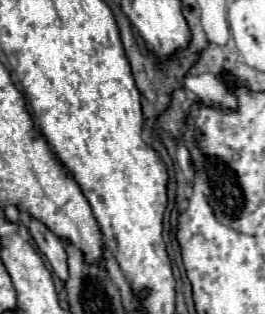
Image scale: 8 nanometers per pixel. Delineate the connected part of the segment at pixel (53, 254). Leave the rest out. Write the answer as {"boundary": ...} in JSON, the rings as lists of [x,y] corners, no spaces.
{"boundary":[[[30,220],[30,226],[28,226],[34,242],[38,244],[40,252],[48,258],[54,274],[66,282],[68,280],[68,256],[66,256],[66,248],[64,248],[64,242],[60,238],[56,238],[42,222],[38,220]]]}

